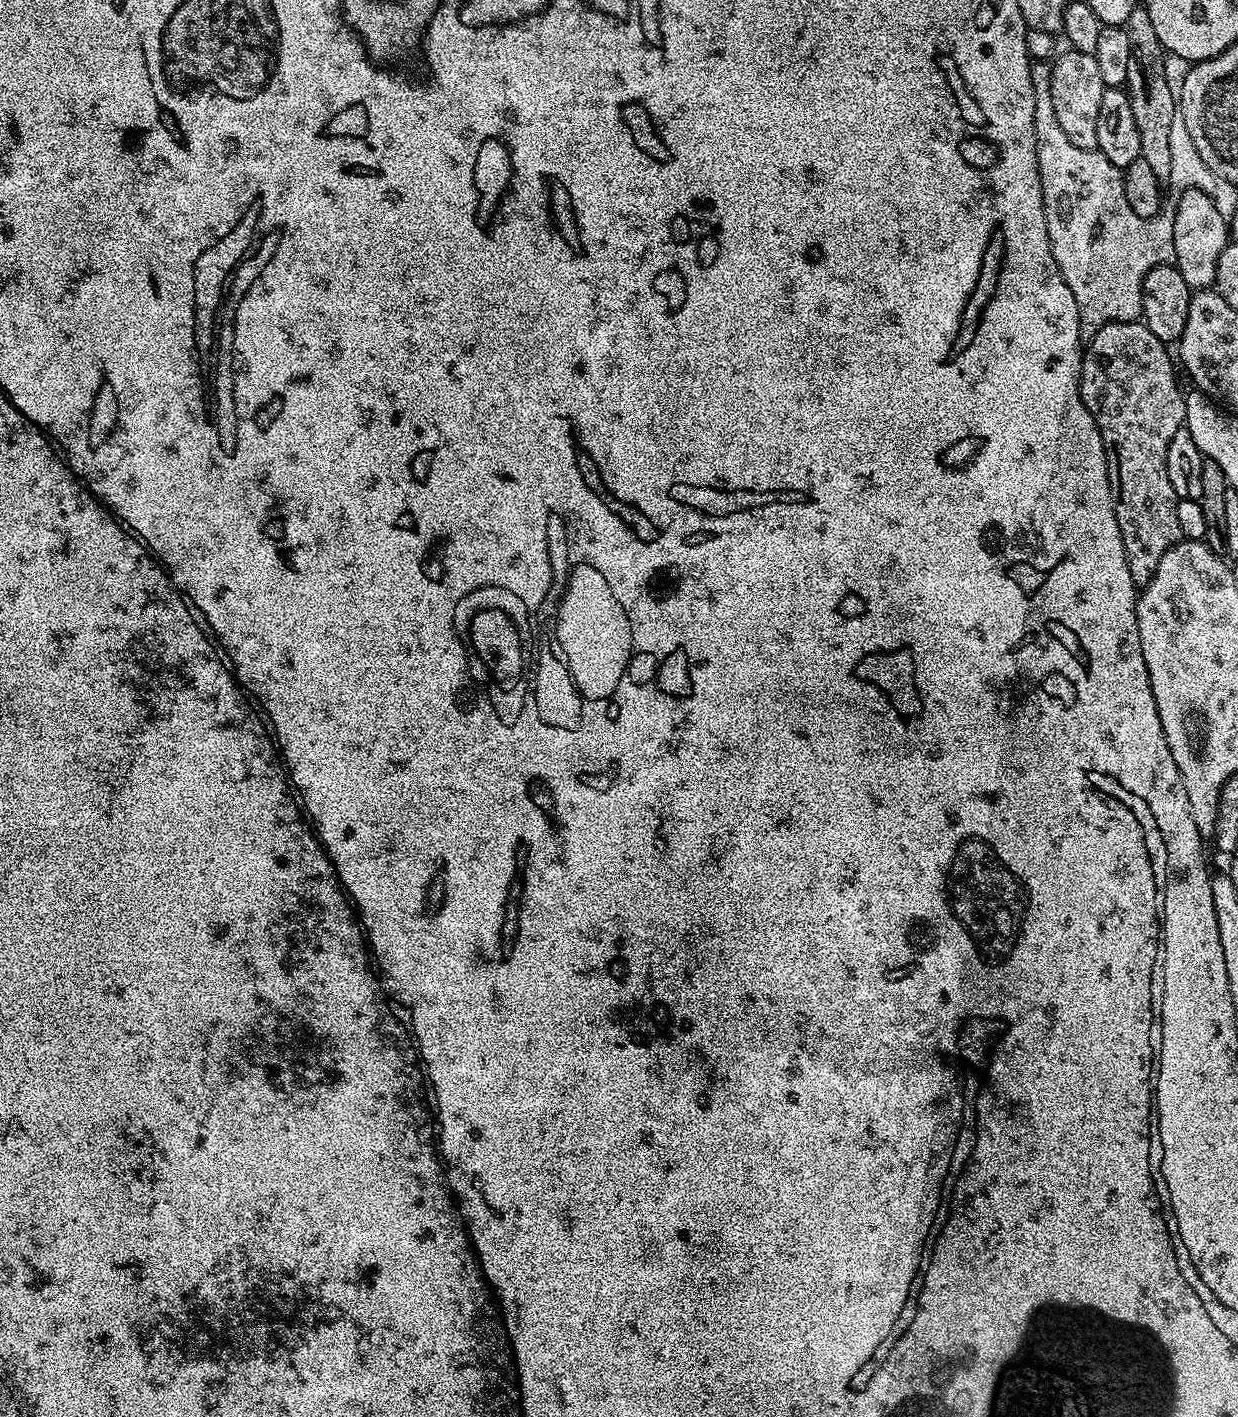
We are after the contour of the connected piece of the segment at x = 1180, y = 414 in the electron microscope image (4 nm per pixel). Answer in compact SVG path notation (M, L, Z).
M1115 320L1091 336L1080 362L1080 397L1102 434L1108 455L1108 474L1112 477L1117 499L1116 517L1122 530L1126 562L1130 566L1130 578L1134 578L1137 586L1146 585L1150 578L1154 578L1154 570L1158 570L1162 554L1166 554L1166 550L1173 548L1181 539L1177 498L1174 486L1170 486L1170 477L1166 475L1166 450L1170 447L1170 438L1184 427L1186 406L1185 393L1180 392L1180 384L1176 381L1177 369L1168 352L1166 345L1154 338L1144 323Z

